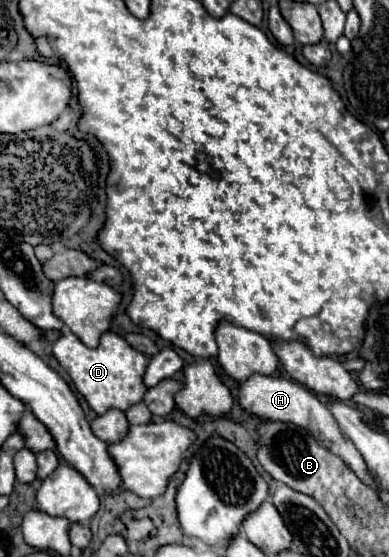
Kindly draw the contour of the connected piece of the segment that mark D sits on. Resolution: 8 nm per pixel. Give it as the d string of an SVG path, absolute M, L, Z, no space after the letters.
M65 327L61 329L61 339L53 343L53 355L61 363L61 367L69 373L79 393L85 395L89 407L97 415L103 415L109 409L127 411L133 403L141 403L143 395L147 393L143 375L145 367L149 365L149 357L133 349L121 335L113 331L107 331L101 337L97 349L89 349L85 347L85 343L81 343L81 339L77 339L77 335L73 335L73 331Z

